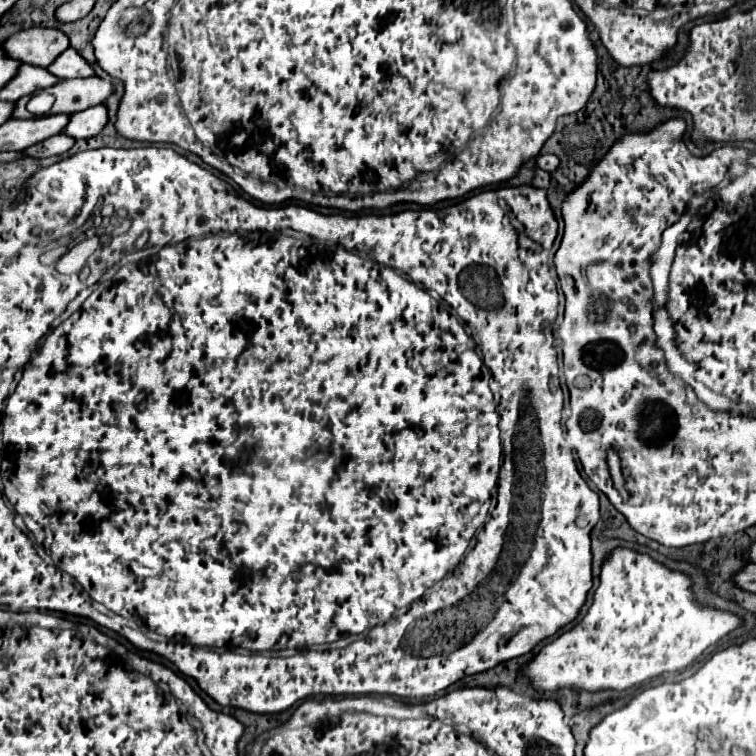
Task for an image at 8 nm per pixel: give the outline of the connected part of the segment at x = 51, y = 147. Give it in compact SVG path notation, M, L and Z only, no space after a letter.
M57 134L57 136L51 136L51 138L31 146L31 148L23 150L23 154L29 158L49 158L49 156L65 154L73 144L75 144L73 138L67 138L65 134Z

